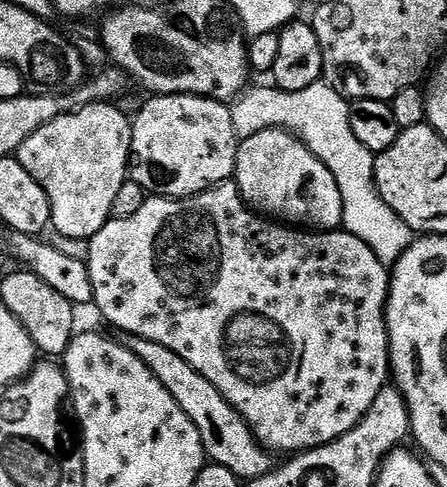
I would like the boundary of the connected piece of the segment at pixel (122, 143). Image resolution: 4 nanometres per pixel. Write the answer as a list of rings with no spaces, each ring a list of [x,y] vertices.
[[[95,102],[71,110],[69,114],[50,120],[50,124],[42,124],[34,136],[20,145],[18,157],[22,168],[38,180],[48,197],[52,213],[51,229],[55,233],[91,240],[112,218],[114,199],[118,197],[122,184],[129,181],[128,162],[132,158],[132,123],[129,115],[124,115],[116,106],[119,105],[112,102]]]

